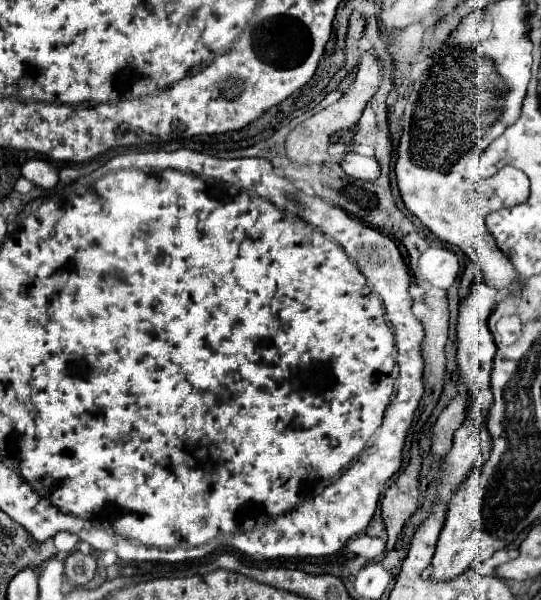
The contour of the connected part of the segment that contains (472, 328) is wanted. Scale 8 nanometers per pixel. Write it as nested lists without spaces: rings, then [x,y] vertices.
[[[480,271],[474,279],[472,291],[470,295],[460,303],[460,313],[458,313],[458,325],[456,325],[456,337],[458,337],[458,367],[460,367],[460,377],[464,379],[466,387],[472,393],[472,407],[470,407],[470,417],[476,419],[478,425],[478,435],[480,435],[480,449],[482,455],[486,459],[488,449],[490,449],[490,437],[488,437],[488,429],[484,429],[484,421],[486,421],[486,413],[488,407],[492,405],[492,391],[490,391],[490,373],[492,373],[492,361],[496,355],[496,343],[494,337],[488,329],[488,315],[494,311],[496,307],[496,297],[498,291],[492,289],[486,279],[484,273]]]

